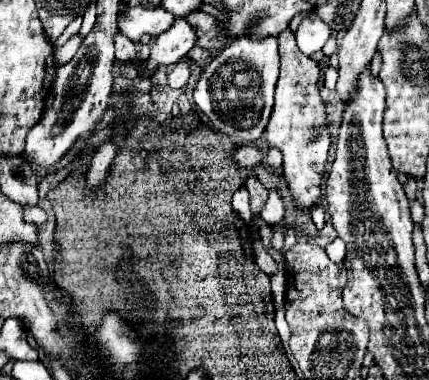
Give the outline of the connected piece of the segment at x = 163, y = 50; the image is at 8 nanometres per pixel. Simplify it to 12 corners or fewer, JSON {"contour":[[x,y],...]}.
{"contour":[[177,18],[159,34],[143,62],[149,78],[177,64],[195,46],[195,32]]}

